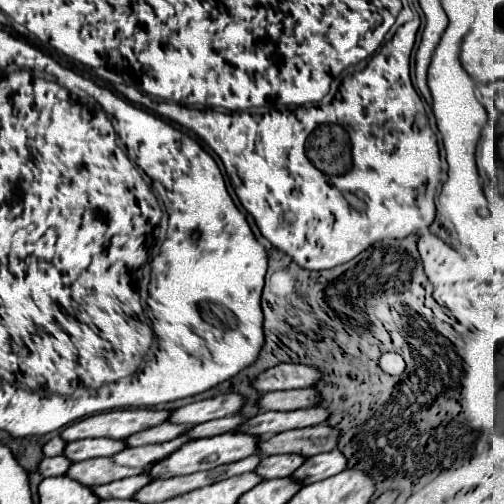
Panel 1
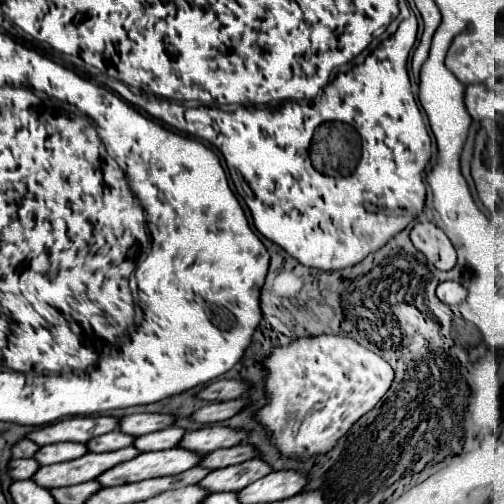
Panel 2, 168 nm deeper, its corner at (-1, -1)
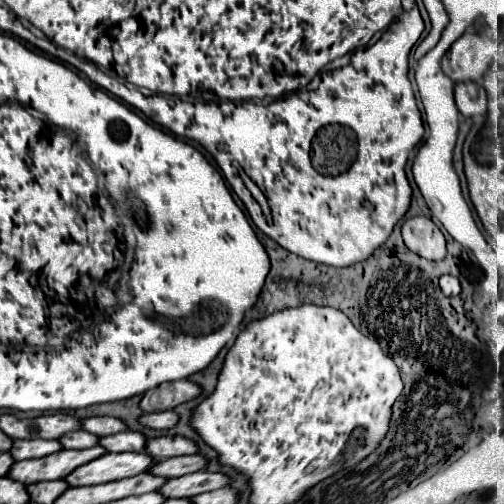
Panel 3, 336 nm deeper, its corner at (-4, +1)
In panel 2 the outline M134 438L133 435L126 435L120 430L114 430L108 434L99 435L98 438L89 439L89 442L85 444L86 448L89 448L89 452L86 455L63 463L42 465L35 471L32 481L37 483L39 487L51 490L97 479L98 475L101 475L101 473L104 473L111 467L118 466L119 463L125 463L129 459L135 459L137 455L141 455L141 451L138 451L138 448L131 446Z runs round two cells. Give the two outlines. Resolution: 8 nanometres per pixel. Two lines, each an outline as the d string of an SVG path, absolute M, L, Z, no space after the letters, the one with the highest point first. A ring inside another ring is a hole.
M114 430L108 434L99 435L98 438L89 439L89 442L86 442L85 445L91 453L110 452L131 447L134 438L133 435L126 435L120 430Z
M124 447L116 451L91 453L63 463L42 465L35 471L32 481L39 487L51 490L59 487L69 487L97 479L98 475L111 467L137 458L141 451L134 447Z

